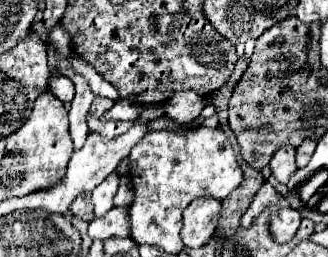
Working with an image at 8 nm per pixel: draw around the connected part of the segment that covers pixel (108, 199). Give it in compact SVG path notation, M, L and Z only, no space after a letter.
M114 171L98 187L94 187L92 203L94 203L94 215L96 217L106 215L114 207L114 195L118 191L118 183L120 183L120 175L118 175L118 171Z

